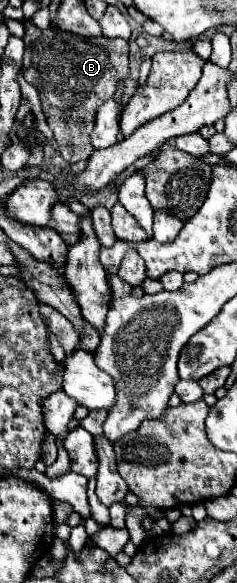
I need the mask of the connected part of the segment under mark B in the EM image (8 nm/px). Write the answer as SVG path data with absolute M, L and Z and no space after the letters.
M23 19L23 25L23 77L39 91L41 109L55 135L57 151L69 163L89 159L93 153L89 129L95 123L97 109L113 97L117 81L125 81L129 75L129 45L123 39L87 39L75 33L59 31L55 27L41 31L31 19Z

